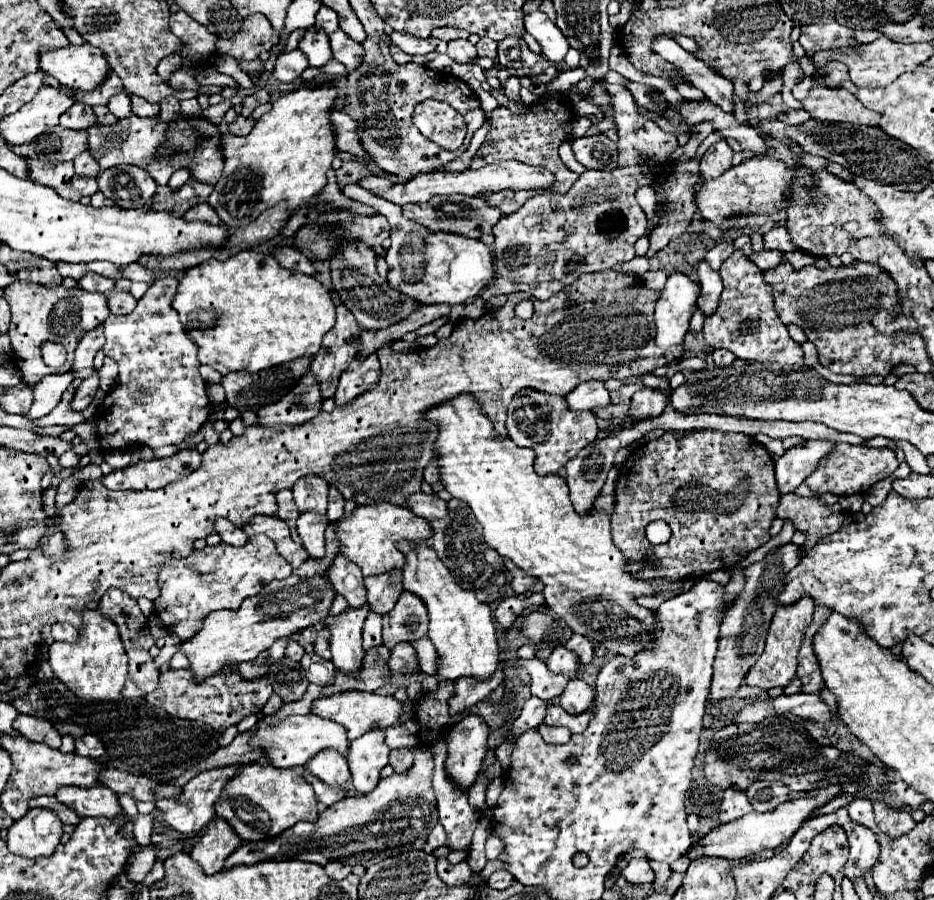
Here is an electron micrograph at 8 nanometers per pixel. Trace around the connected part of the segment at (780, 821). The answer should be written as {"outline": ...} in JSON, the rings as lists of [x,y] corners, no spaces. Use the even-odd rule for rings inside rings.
{"outline":[[[828,785],[828,787],[818,787],[816,791],[804,793],[804,797],[794,799],[794,801],[786,801],[782,803],[782,807],[778,807],[776,811],[766,811],[766,813],[758,813],[752,811],[748,815],[744,815],[738,821],[730,821],[730,823],[720,823],[718,827],[710,829],[710,833],[702,839],[698,839],[696,843],[692,843],[690,851],[686,851],[686,857],[690,861],[700,859],[700,857],[724,857],[724,859],[740,859],[740,857],[750,857],[754,853],[760,853],[764,849],[776,849],[784,839],[790,839],[800,825],[810,817],[810,813],[822,805],[826,805],[830,799],[834,799],[840,793],[840,785]]]}

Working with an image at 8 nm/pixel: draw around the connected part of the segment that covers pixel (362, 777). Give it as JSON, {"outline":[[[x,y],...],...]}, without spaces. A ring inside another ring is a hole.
{"outline":[[[374,729],[350,743],[348,765],[356,793],[370,793],[378,781],[380,771],[388,765],[390,747],[384,741],[384,729]]]}

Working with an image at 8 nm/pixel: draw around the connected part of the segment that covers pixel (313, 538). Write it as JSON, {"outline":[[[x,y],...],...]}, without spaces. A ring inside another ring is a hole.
{"outline":[[[312,511],[302,513],[298,517],[298,535],[314,559],[322,559],[325,555],[325,530],[330,521],[326,515],[320,515]]]}

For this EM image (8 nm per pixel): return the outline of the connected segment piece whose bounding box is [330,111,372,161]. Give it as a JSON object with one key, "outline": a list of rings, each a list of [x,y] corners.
{"outline":[[[332,111],[330,113],[330,121],[334,125],[334,133],[336,133],[336,147],[338,151],[348,151],[364,161],[372,161],[372,157],[364,151],[360,139],[358,139],[358,123],[354,123],[354,119],[350,119],[346,113],[342,111]]]}

